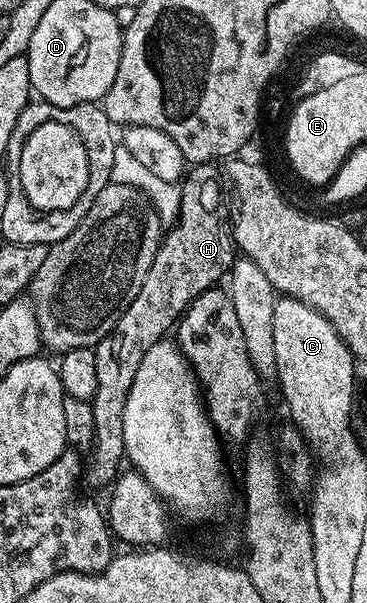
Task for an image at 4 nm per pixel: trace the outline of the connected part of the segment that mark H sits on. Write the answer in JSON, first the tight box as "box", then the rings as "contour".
{"box":[83,162,235,489],"contour":[[[199,162],[188,167],[181,187],[181,203],[177,213],[177,221],[168,227],[161,239],[161,246],[155,252],[155,260],[151,260],[151,272],[147,272],[147,280],[143,280],[143,288],[139,288],[139,296],[135,296],[131,308],[123,312],[119,324],[95,347],[95,369],[97,369],[97,385],[93,397],[95,412],[95,440],[87,465],[83,470],[83,482],[91,489],[100,486],[108,487],[118,477],[123,463],[126,461],[125,445],[123,444],[123,411],[127,408],[127,396],[131,392],[131,384],[135,381],[135,372],[139,372],[139,364],[143,364],[143,356],[155,348],[166,337],[165,334],[174,329],[181,320],[181,315],[188,310],[190,304],[200,294],[216,287],[221,278],[224,279],[233,269],[235,261],[235,243],[233,240],[233,224],[231,210],[221,203],[221,178],[217,175],[218,167],[212,162]]]}

